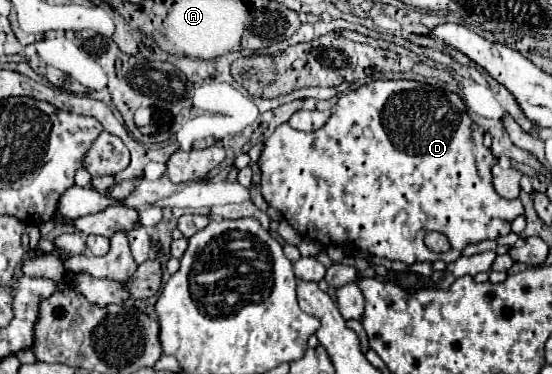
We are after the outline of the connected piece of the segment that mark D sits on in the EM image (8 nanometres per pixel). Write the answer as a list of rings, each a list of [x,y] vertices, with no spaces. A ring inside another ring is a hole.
[[[372,81],[342,95],[332,117],[318,131],[302,133],[288,123],[278,125],[264,141],[258,159],[262,171],[260,191],[266,203],[278,209],[304,239],[312,239],[322,247],[328,247],[330,239],[336,247],[368,251],[406,265],[436,259],[452,263],[466,245],[508,235],[512,221],[524,215],[519,198],[504,199],[494,191],[490,177],[494,155],[482,145],[484,131],[478,125],[470,127],[472,119],[456,93],[444,91],[442,95],[438,87],[416,81]],[[428,231],[444,233],[450,241],[450,251],[430,251],[424,245]]]

